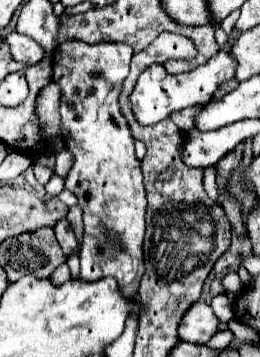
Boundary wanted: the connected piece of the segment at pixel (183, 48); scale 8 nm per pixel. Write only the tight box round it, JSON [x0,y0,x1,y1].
[120,32,196,112]

